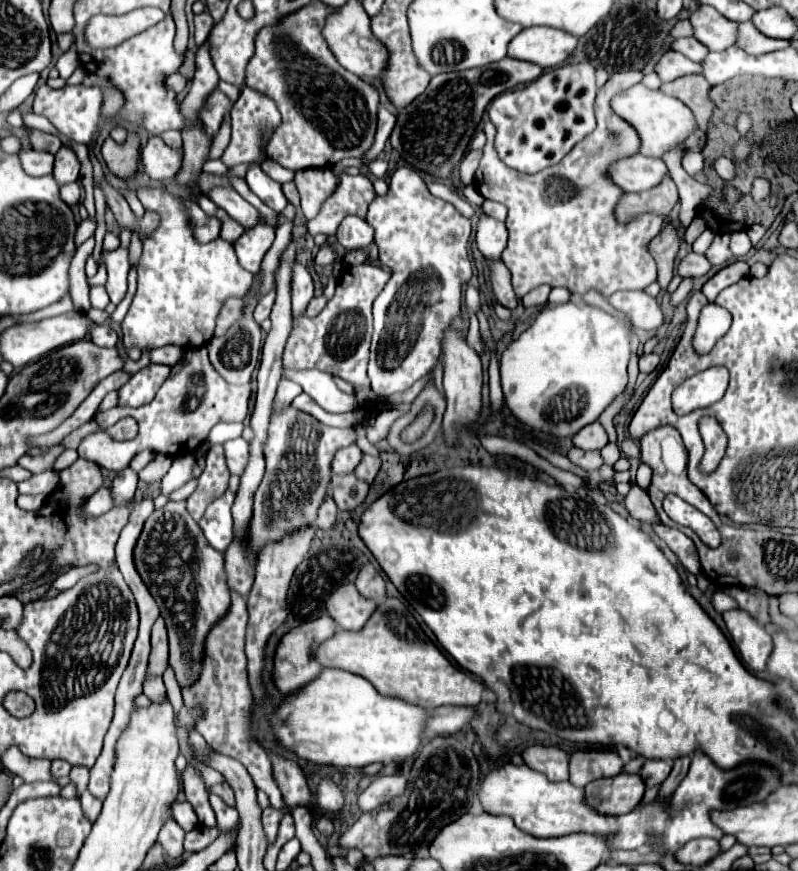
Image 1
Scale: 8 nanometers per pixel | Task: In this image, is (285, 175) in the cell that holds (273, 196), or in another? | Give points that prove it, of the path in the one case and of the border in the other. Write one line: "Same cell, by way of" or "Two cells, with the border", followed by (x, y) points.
Two cells, with the border (260, 164), (261, 169), (264, 169), (267, 172), (267, 175), (270, 175), (275, 181), (277, 181), (277, 183), (280, 183), (280, 185), (282, 185)

